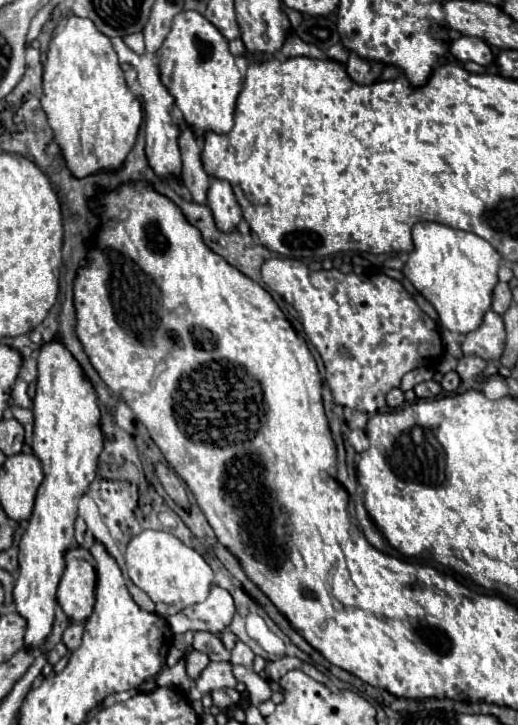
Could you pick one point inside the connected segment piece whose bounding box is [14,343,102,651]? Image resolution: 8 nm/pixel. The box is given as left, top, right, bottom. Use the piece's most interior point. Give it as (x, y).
(67, 440)

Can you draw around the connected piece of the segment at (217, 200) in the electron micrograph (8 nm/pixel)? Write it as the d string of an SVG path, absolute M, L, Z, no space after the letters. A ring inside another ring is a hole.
M212 179L206 205L210 207L218 229L222 229L224 233L232 233L238 227L238 223L242 221L240 205L236 203L232 187L230 187L228 181Z

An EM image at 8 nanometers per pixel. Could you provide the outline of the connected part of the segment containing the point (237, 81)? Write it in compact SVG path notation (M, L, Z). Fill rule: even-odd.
M182 11L160 49L160 77L176 99L184 121L196 131L230 133L234 125L236 97L242 91L242 75L234 65L226 37L198 11Z

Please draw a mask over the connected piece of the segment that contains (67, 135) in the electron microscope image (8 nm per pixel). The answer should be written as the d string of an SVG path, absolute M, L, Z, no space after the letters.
M68 13L60 21L64 23L64 27L62 31L54 33L44 61L42 109L48 115L48 123L54 131L56 143L62 147L68 169L76 177L86 177L98 171L118 167L126 159L142 123L142 103L128 89L124 71L118 63L118 55L112 49L110 39L86 17L76 17Z

